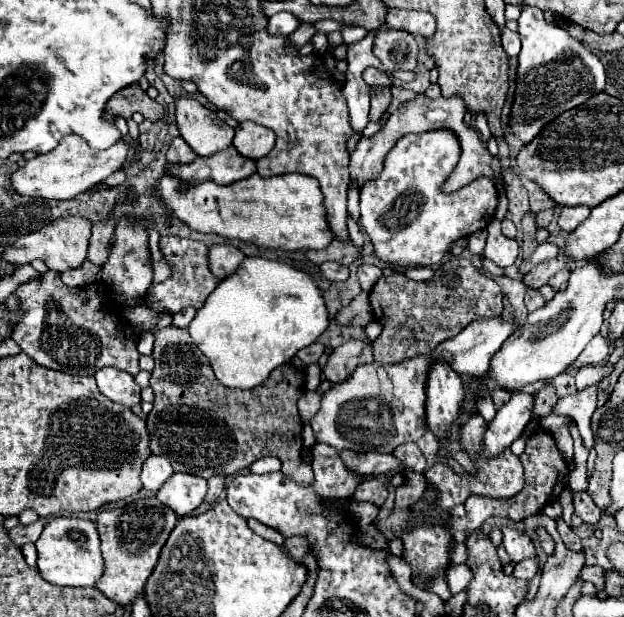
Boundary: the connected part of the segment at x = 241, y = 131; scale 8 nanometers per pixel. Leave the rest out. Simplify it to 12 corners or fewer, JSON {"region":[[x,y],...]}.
{"region":[[252,121],[236,127],[234,147],[248,159],[274,149],[276,135]]}

